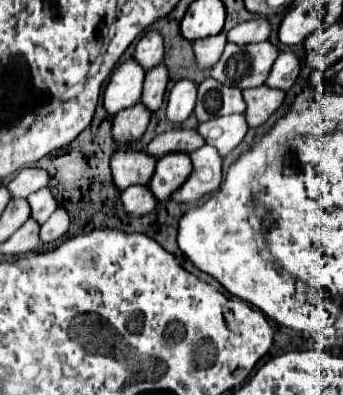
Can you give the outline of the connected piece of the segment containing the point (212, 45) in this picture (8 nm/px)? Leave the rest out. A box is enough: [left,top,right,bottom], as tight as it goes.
[194,33,226,71]

